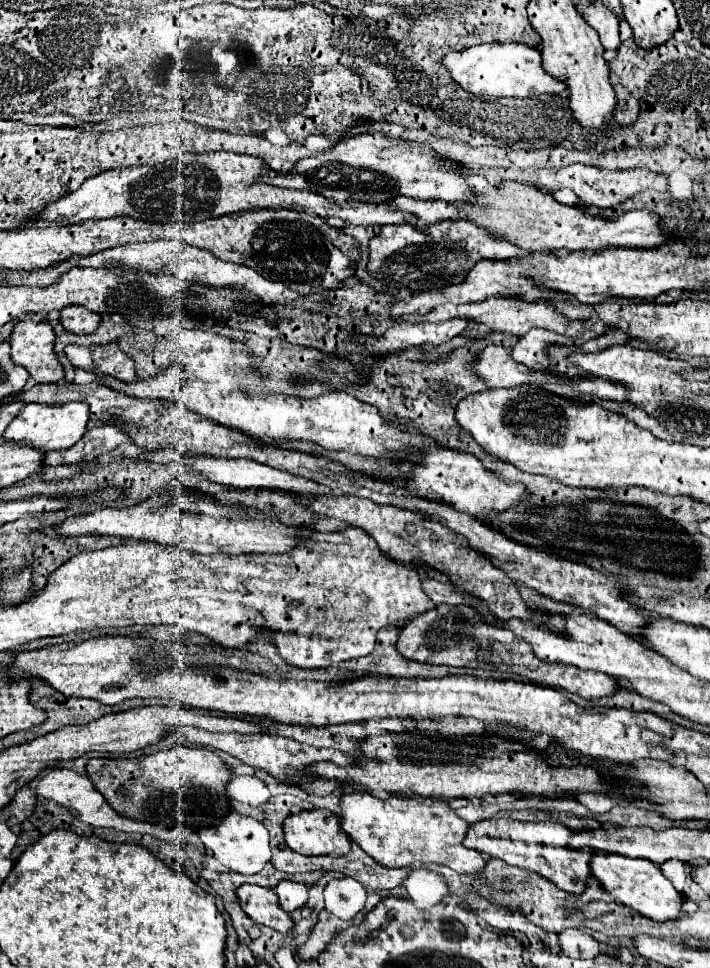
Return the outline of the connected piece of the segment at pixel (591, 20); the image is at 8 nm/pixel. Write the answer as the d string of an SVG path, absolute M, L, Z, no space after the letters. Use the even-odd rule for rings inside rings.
M590 3L582 11L586 23L598 31L600 43L604 49L616 51L620 47L620 37L618 37L618 19L610 9L606 9L602 3Z

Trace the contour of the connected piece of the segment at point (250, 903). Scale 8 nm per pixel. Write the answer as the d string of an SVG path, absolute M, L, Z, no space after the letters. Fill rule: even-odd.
M242 885L236 891L244 913L258 925L268 925L280 933L288 933L294 929L294 921L288 913L284 913L278 905L278 897L268 887L258 885Z

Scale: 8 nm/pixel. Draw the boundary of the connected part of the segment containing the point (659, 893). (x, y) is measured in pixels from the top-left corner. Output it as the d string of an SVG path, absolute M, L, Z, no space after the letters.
M594 853L590 861L592 875L600 881L602 889L618 903L632 907L634 911L654 921L678 919L682 915L682 897L674 885L662 875L660 867L648 859L630 859L612 853Z

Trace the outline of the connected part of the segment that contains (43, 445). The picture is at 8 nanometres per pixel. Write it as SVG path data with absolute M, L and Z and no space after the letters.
M72 401L68 405L26 405L22 413L4 431L6 441L24 441L40 451L68 449L80 441L88 423L88 405Z

